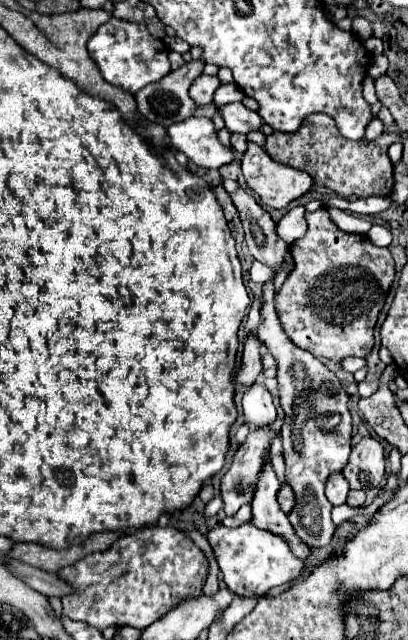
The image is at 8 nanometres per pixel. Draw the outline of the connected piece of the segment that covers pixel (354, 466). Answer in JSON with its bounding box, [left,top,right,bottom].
[343,438,385,490]

